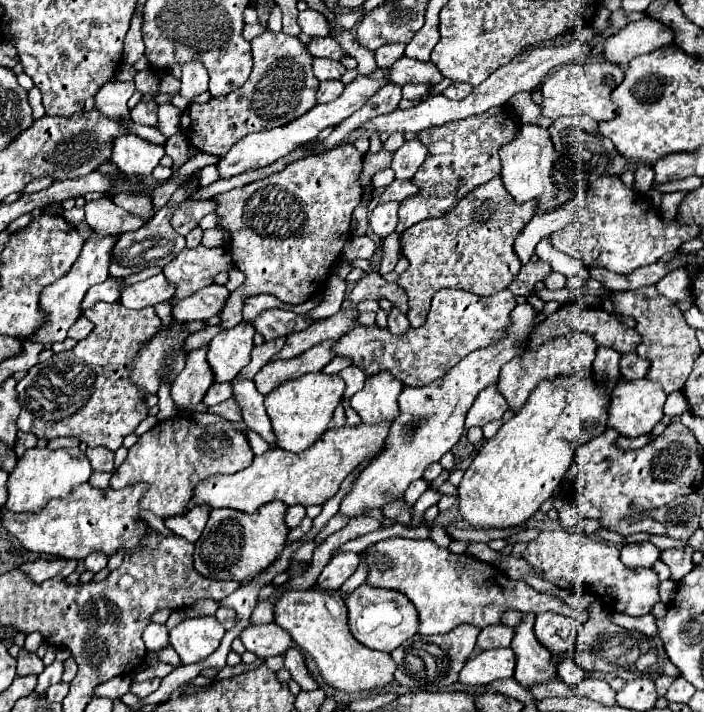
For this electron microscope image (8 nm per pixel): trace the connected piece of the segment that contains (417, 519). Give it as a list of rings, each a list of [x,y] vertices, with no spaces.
[[[428,488],[426,492],[417,500],[413,506],[413,519],[411,528],[419,527],[423,524],[423,514],[430,507],[438,503],[442,494],[431,488]]]

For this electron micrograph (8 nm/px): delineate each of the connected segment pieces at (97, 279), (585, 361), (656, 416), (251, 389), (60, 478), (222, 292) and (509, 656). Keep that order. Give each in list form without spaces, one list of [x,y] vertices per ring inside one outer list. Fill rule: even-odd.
[[[94,234],[88,238],[88,242],[84,244],[78,260],[74,262],[74,266],[70,268],[70,272],[66,276],[62,276],[60,280],[48,284],[42,294],[40,294],[40,306],[42,312],[46,312],[46,322],[42,324],[42,328],[38,328],[32,336],[28,336],[28,340],[38,342],[38,344],[56,344],[56,342],[64,342],[66,340],[66,332],[68,328],[80,318],[80,302],[84,300],[86,292],[94,286],[100,284],[108,278],[108,266],[110,266],[110,246],[116,242],[118,238],[102,238],[100,234]]]
[[[570,332],[570,334],[556,336],[544,342],[538,350],[532,350],[526,346],[518,358],[512,358],[502,366],[498,390],[502,390],[504,398],[508,400],[508,406],[512,410],[518,410],[524,406],[526,398],[530,396],[530,392],[538,382],[546,378],[562,376],[562,374],[590,374],[594,354],[596,354],[596,342],[586,332]]]
[[[620,380],[616,384],[616,388],[612,390],[612,402],[608,408],[610,414],[610,428],[616,428],[622,436],[628,438],[636,438],[642,436],[646,432],[652,432],[652,428],[662,420],[662,408],[666,402],[666,394],[662,390],[662,386],[656,380]]]
[[[236,376],[230,384],[232,384],[232,398],[242,408],[244,422],[274,448],[276,442],[274,442],[274,436],[270,434],[270,420],[264,410],[264,396],[256,390],[252,380]]]
[[[30,448],[18,460],[14,472],[8,478],[8,502],[6,510],[10,512],[38,512],[50,498],[64,498],[74,486],[88,482],[92,476],[92,466],[86,454],[80,448]]]
[[[218,284],[206,286],[196,294],[172,304],[172,318],[180,324],[192,320],[208,320],[210,316],[216,316],[218,310],[222,310],[226,298],[228,298],[228,290],[224,286]]]
[[[510,648],[482,650],[466,662],[460,672],[460,682],[466,686],[484,686],[498,678],[514,676],[516,658]]]

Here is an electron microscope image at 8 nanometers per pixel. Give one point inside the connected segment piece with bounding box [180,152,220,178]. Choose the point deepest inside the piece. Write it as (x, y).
(200, 160)

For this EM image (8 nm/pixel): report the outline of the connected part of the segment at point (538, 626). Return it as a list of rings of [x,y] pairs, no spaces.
[[[544,612],[544,614],[536,614],[534,632],[540,644],[544,644],[550,652],[558,654],[574,648],[578,626],[580,624],[570,616]]]

